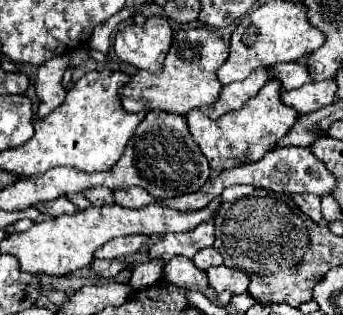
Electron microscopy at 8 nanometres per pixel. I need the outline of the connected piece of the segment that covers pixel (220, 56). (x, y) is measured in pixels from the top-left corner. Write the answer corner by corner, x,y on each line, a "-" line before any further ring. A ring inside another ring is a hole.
206,27
176,31
174,45
166,53
162,71
156,75
152,75
150,71
138,71
132,77
132,81
124,89
120,89
120,99
124,109
128,113
160,109
160,111
186,115
192,109
210,107
220,97
222,83
218,81
216,71
224,65
228,53
230,53
228,43

